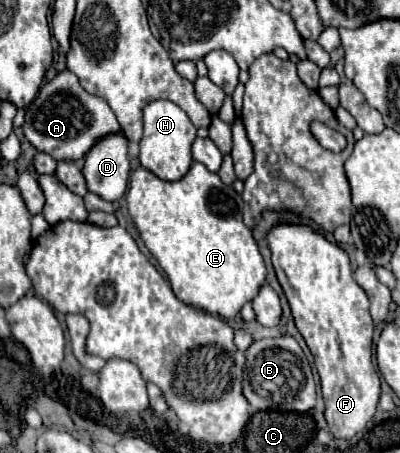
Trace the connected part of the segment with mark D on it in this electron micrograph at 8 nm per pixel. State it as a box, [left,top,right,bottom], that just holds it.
[85,131,129,201]

